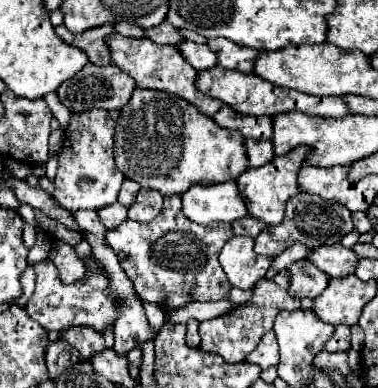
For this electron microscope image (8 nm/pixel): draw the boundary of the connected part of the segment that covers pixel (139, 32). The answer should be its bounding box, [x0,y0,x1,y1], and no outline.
[115,22,143,38]

